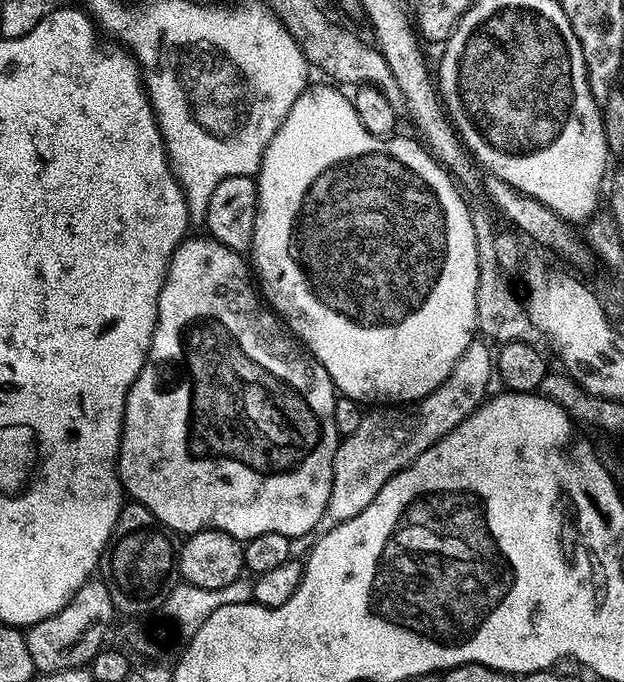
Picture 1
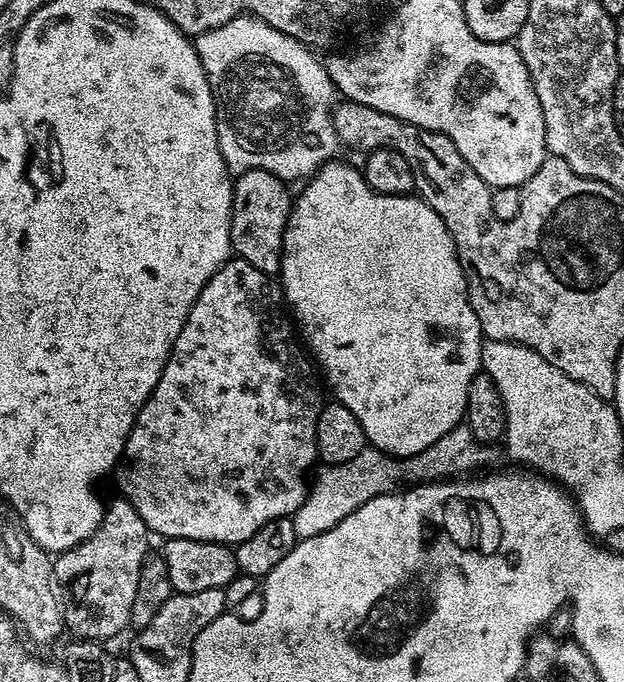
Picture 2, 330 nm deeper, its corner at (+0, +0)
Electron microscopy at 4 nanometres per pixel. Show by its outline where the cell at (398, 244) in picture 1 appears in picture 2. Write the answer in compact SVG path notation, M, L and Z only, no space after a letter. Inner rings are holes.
M329 162L318 169L301 187L305 188L301 190L300 196L298 192L295 197L292 213L286 222L284 231L284 249L278 280L282 285L287 307L306 344L306 339L308 339L307 347L310 352L310 347L312 347L311 355L314 357L319 371L322 376L322 371L324 371L324 376L328 379L333 394L336 395L333 397L342 406L346 406L346 410L350 410L350 414L354 414L354 418L358 418L364 431L365 441L378 451L387 452L389 456L401 458L413 456L426 450L426 446L434 446L434 442L438 442L438 438L442 438L442 434L446 434L465 419L464 407L468 387L482 368L480 323L474 310L468 304L468 279L464 277L460 260L456 257L456 247L452 236L446 230L442 218L438 218L436 211L416 194L406 196L378 194L364 181L363 171L359 167L351 168L348 164L336 163Z

